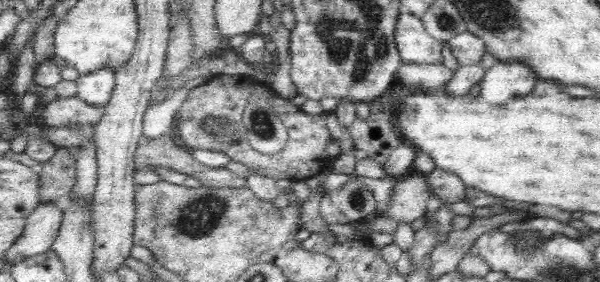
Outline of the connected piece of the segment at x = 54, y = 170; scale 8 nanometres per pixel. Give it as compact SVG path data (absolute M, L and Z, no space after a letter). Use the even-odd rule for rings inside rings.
M65 147L57 148L55 155L38 169L41 174L40 204L55 202L60 196L70 194L75 185L75 160Z

